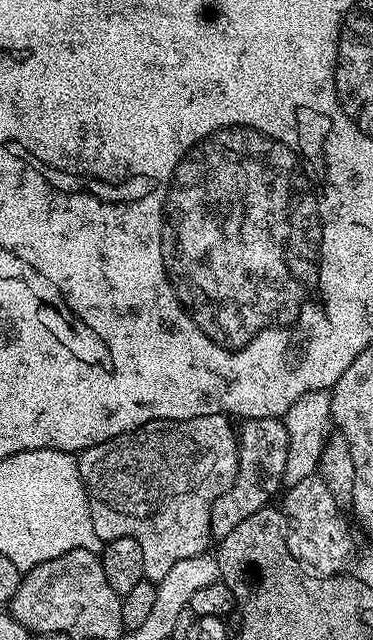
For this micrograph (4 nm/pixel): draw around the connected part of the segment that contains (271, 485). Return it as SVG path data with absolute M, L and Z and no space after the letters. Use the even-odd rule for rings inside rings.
M246 418L240 423L237 430L237 475L233 486L226 494L221 494L219 500L211 508L210 535L217 540L225 540L229 533L236 531L243 524L247 516L257 514L270 505L273 497L280 495L285 481L287 468L287 428L281 418Z

